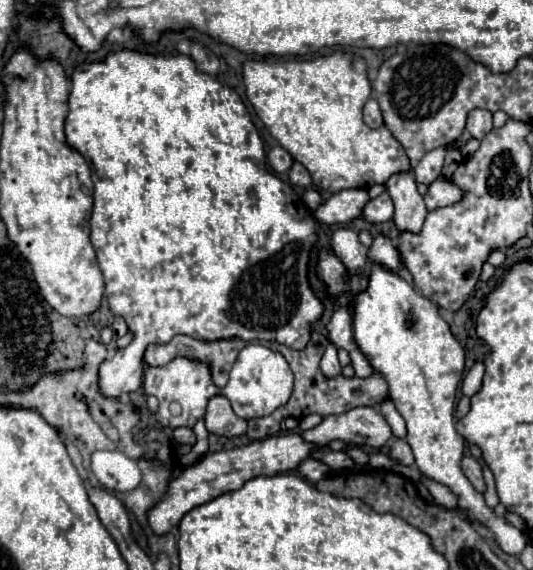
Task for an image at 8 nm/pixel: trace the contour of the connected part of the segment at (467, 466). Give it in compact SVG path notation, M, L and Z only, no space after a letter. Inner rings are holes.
M463 456L461 458L461 468L465 472L465 476L469 478L469 482L475 486L475 490L485 492L485 482L483 482L483 474L481 474L481 466L473 456Z

